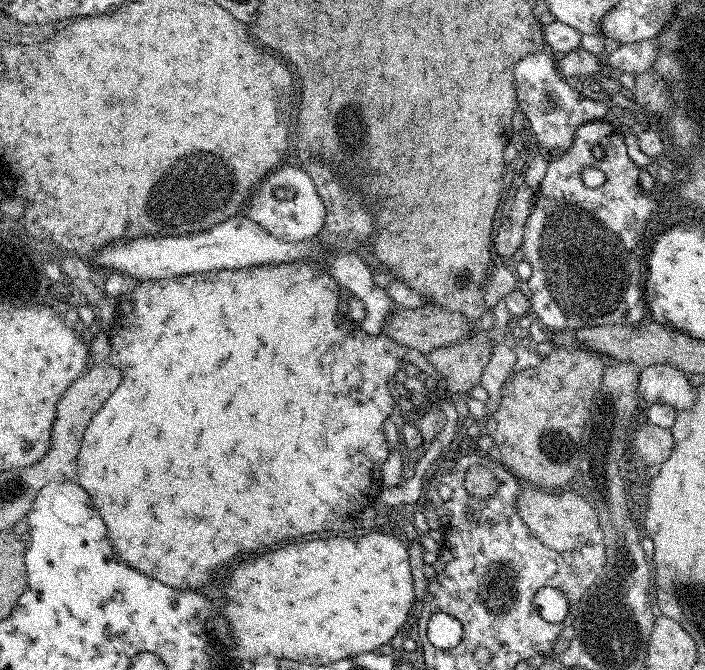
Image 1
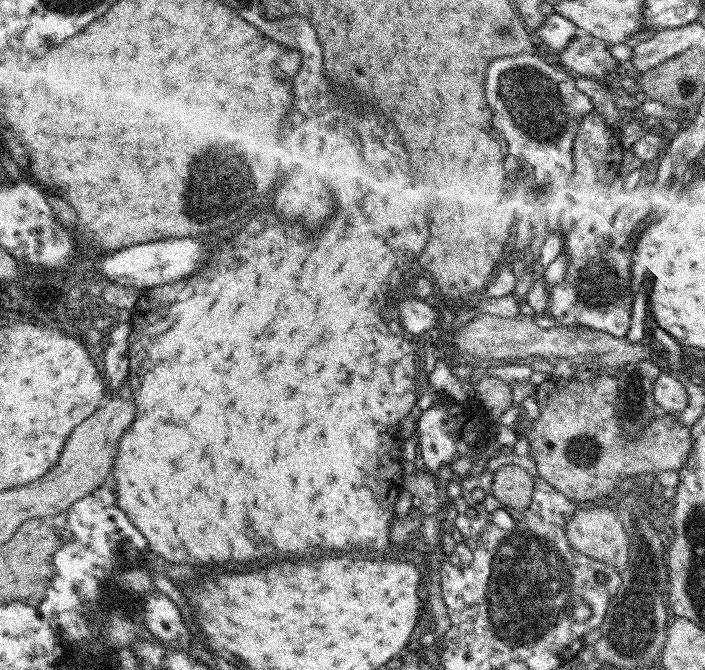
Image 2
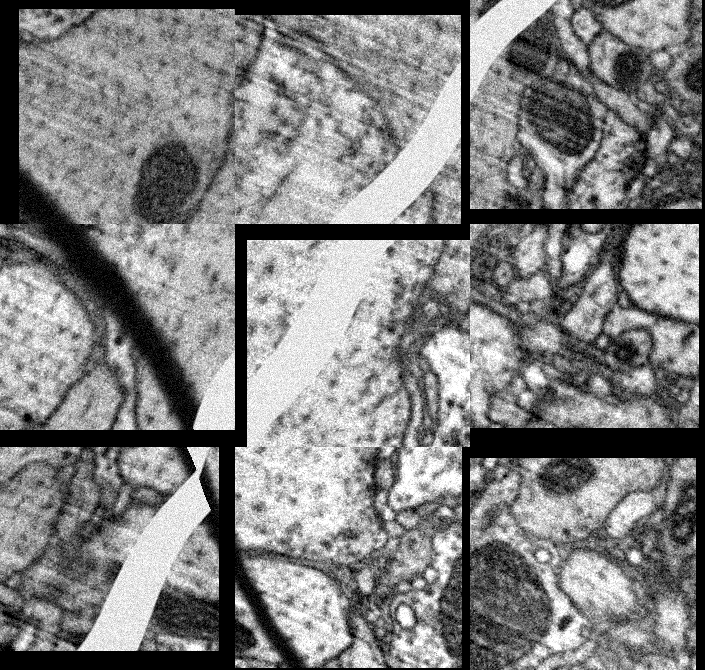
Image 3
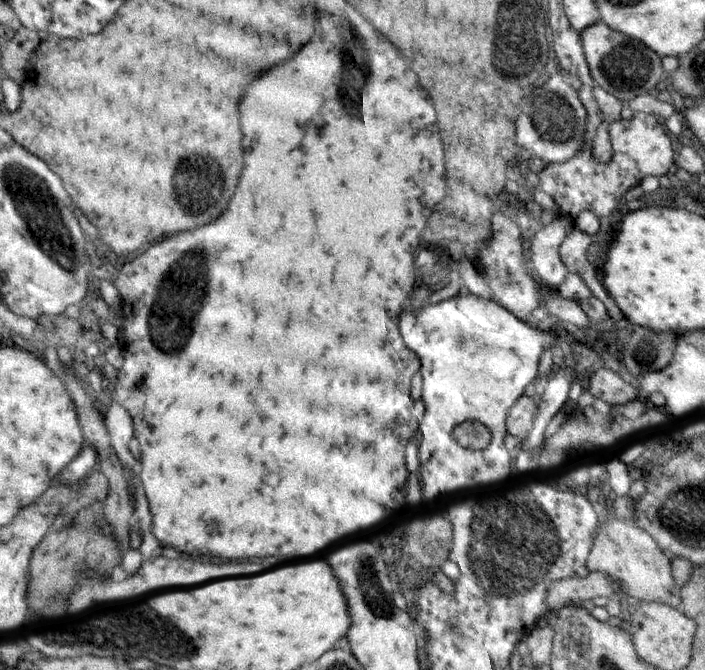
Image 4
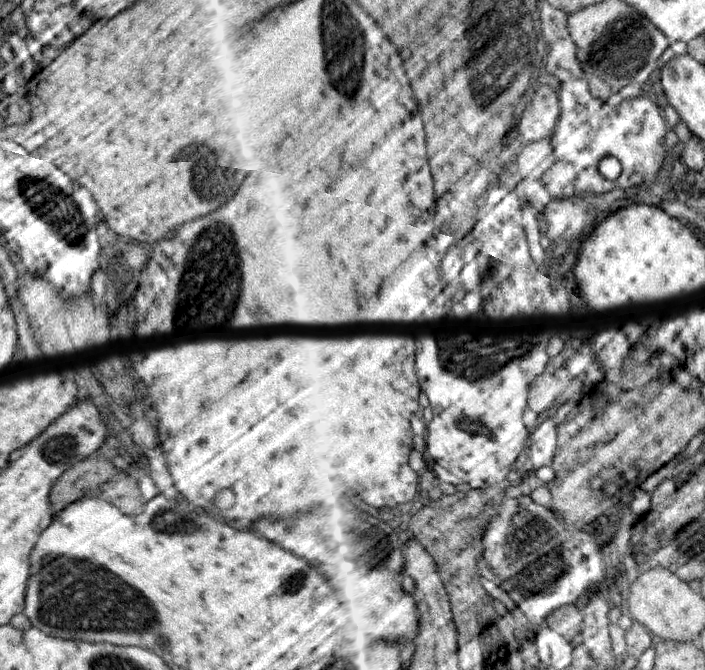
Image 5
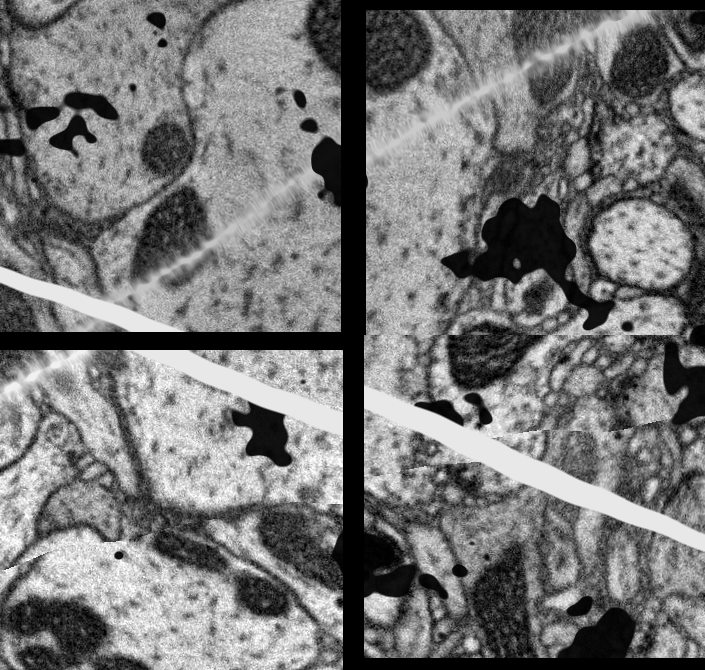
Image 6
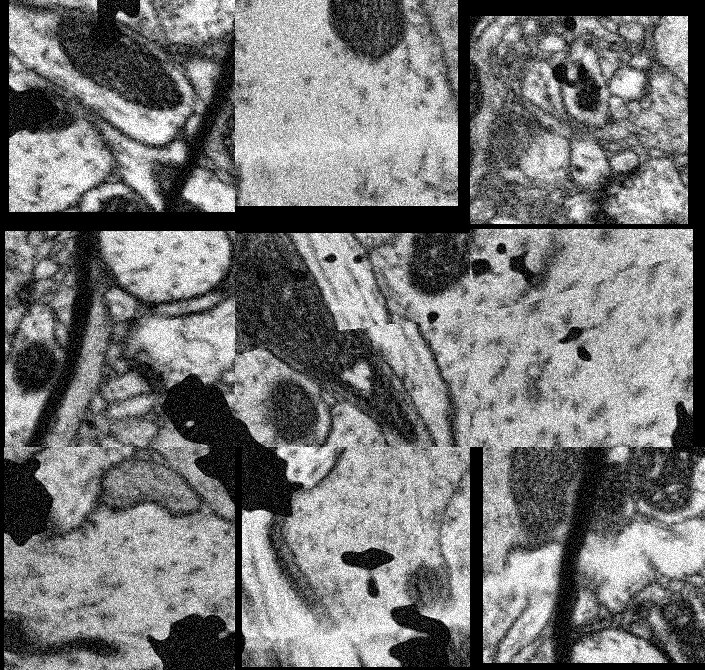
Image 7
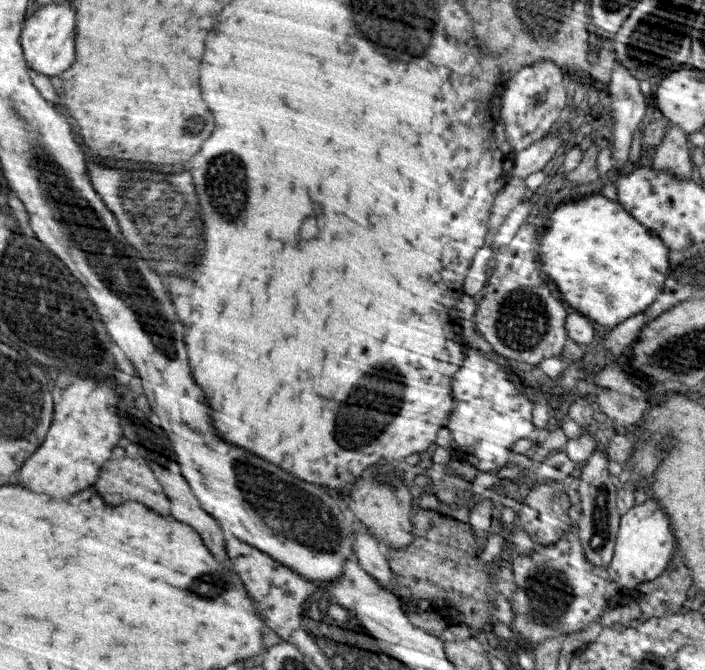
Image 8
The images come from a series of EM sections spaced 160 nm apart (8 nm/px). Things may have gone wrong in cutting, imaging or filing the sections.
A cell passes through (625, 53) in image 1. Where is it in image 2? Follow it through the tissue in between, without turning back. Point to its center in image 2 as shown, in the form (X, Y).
(668, 43)

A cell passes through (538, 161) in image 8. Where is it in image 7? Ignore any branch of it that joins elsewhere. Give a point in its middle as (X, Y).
(542, 610)

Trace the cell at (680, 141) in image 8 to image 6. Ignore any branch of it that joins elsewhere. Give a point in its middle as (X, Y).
(686, 195)

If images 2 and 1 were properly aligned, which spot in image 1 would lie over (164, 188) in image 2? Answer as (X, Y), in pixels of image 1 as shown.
(141, 177)

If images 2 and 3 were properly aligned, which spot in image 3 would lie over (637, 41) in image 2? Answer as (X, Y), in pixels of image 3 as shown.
(648, 40)

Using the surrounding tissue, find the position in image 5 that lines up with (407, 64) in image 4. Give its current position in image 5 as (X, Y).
(386, 70)

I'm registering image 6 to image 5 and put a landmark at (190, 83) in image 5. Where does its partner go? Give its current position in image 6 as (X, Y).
(148, 66)

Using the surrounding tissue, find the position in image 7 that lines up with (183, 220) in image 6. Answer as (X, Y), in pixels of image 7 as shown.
(454, 658)

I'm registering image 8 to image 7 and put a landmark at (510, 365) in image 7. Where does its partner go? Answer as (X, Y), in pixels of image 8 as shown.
(255, 343)

